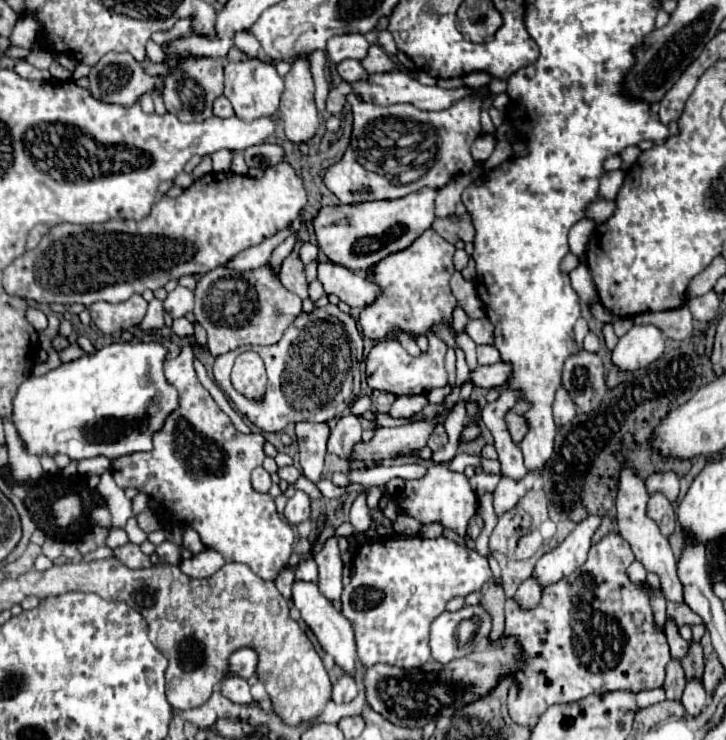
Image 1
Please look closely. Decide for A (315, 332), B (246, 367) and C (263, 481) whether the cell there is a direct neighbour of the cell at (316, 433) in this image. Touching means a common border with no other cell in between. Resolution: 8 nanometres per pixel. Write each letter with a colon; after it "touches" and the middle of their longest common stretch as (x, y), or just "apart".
A: touches (310, 421)
B: apart
C: apart

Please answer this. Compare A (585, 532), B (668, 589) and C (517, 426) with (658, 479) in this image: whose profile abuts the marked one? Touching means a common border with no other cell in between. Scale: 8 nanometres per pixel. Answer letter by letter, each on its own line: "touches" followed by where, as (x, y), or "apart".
A: apart
B: touches (646, 487)
C: apart

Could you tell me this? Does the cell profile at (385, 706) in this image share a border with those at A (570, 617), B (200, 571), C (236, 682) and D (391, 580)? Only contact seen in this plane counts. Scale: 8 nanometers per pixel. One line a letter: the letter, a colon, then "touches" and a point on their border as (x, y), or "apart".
A: touches (521, 649)
B: apart
C: apart
D: touches (398, 665)

